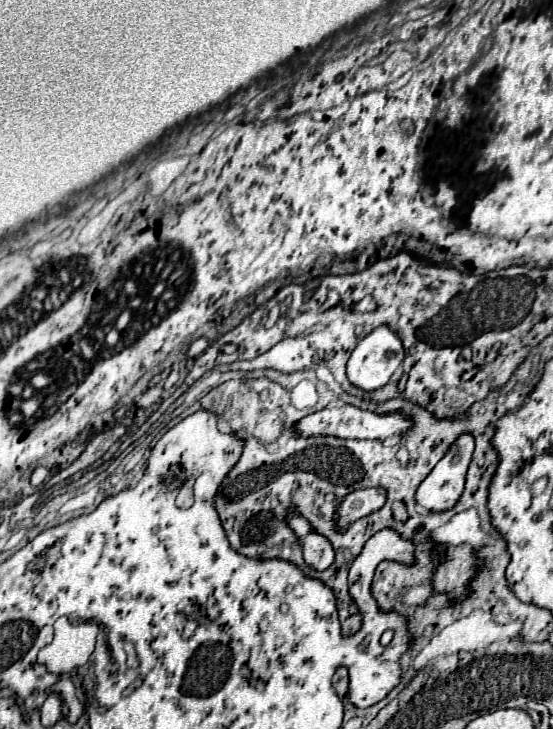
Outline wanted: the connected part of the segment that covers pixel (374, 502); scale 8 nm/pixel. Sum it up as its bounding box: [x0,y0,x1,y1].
[338,488,386,530]

